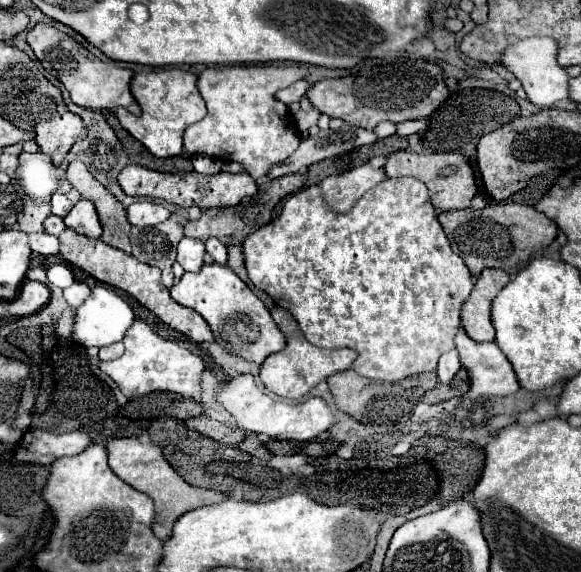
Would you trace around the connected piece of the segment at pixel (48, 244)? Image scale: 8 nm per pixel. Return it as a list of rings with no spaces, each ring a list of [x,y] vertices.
[[[29,234],[29,246],[31,250],[35,250],[37,254],[43,254],[43,256],[51,256],[51,254],[57,254],[59,252],[59,242],[55,236],[49,236],[49,234]]]

